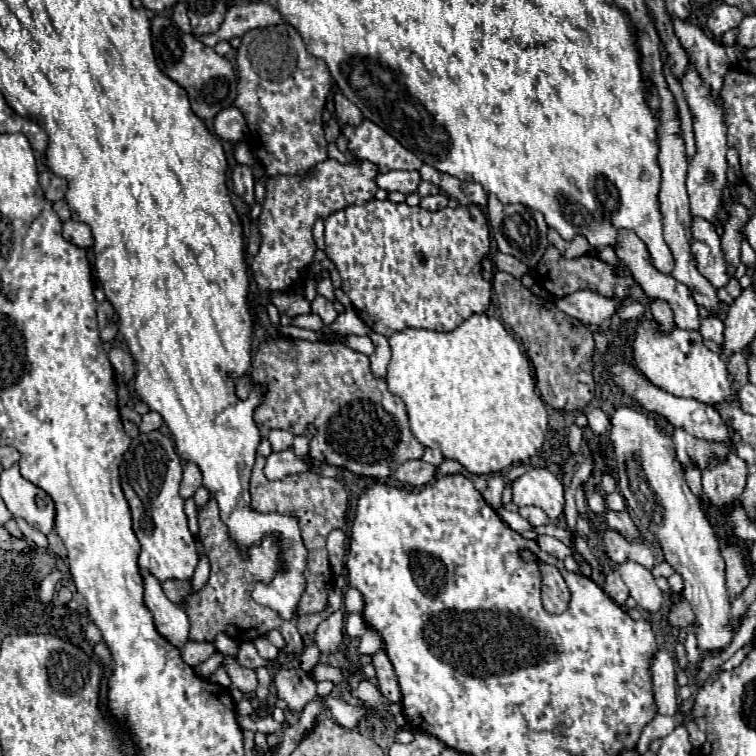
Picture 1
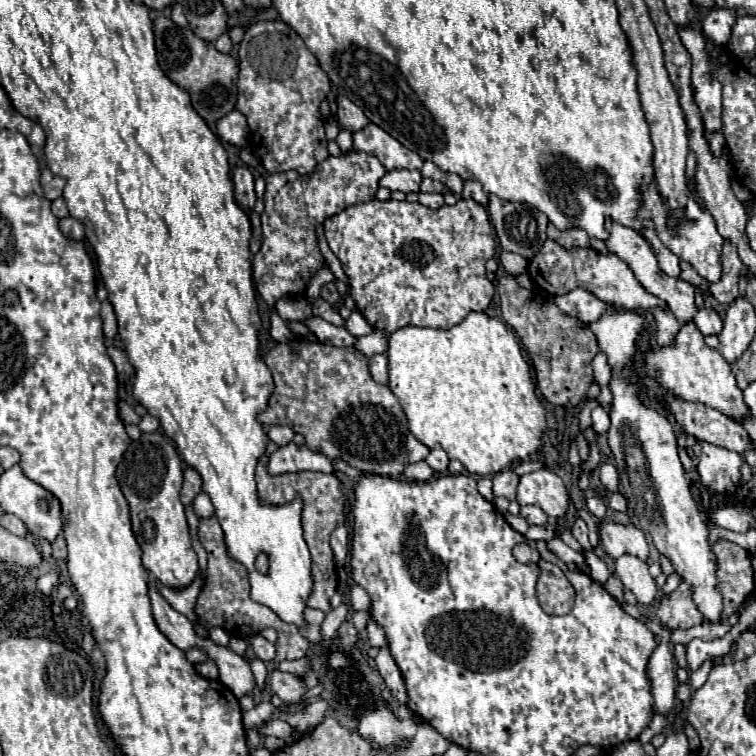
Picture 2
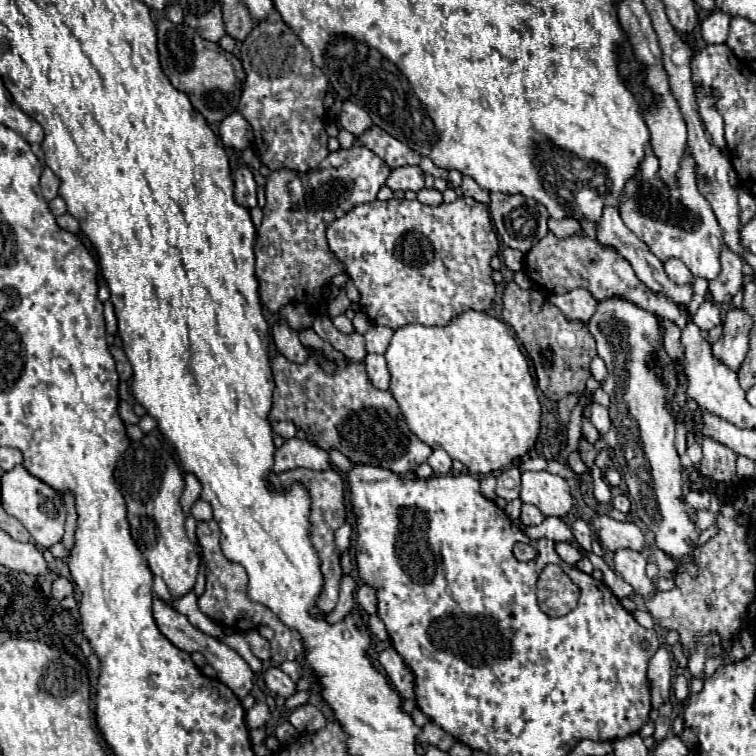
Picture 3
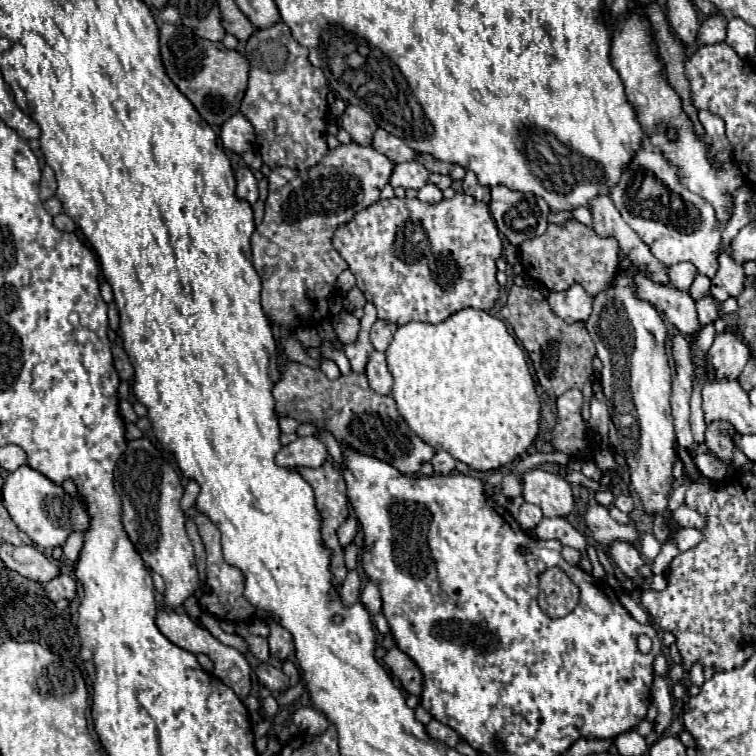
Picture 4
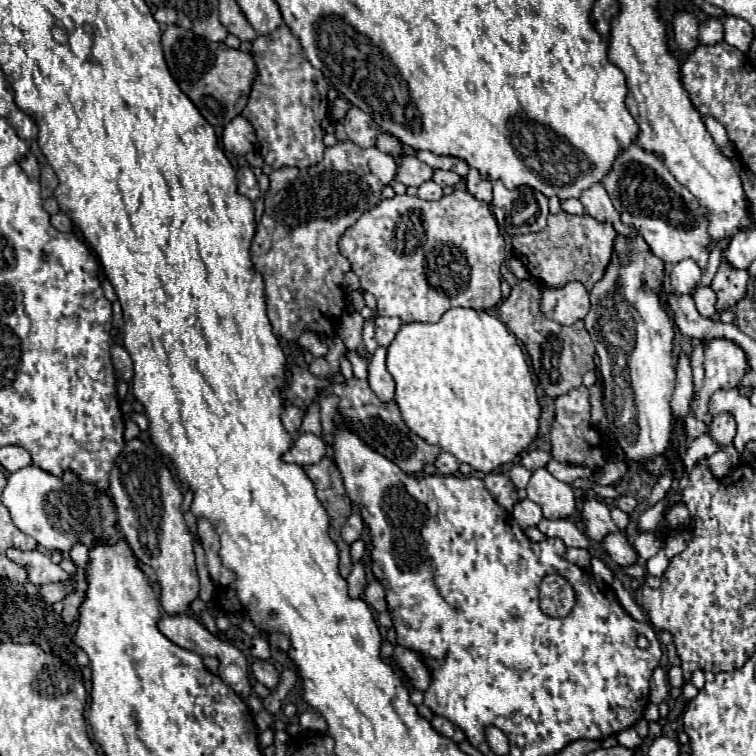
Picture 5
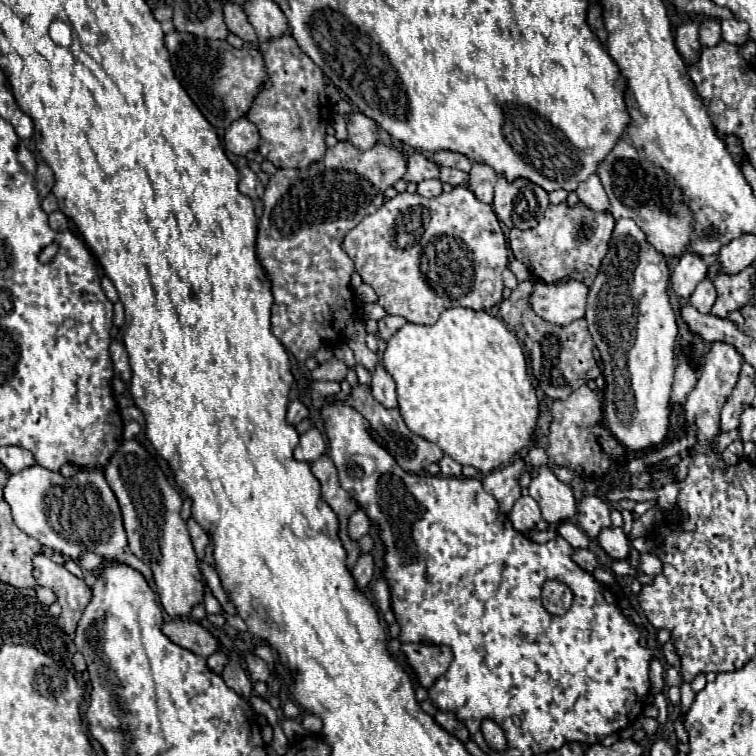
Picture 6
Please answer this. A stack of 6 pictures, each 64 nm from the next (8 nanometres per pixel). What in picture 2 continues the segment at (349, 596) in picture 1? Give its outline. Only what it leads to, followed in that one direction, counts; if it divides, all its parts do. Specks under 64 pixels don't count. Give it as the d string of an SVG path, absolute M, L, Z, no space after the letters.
M352 586L350 588L350 606L354 610L364 610L370 612L370 596L362 586Z

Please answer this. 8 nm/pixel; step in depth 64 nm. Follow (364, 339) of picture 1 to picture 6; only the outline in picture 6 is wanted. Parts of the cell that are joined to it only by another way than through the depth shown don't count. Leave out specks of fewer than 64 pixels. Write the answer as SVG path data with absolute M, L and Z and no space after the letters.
M384 316L380 322L378 322L378 328L380 328L380 336L384 340L390 340L390 336L400 330L402 326L406 324L406 318L402 316Z

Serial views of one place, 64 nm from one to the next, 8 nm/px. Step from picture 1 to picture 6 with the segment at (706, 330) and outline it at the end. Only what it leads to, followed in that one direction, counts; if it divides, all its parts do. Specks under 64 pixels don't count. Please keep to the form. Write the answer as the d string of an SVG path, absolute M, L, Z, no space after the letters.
M704 278L704 280L696 286L696 290L692 292L692 296L690 296L688 302L690 302L690 306L694 306L698 312L710 314L710 310L712 310L712 306L714 306L714 300L716 300L716 288L714 288L712 280Z

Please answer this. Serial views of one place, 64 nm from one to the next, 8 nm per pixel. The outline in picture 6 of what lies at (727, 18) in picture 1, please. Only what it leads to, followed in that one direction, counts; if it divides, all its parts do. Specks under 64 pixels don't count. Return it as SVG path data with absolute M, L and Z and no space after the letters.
M712 18L704 20L700 24L700 42L702 42L702 46L712 48L720 40L722 40L722 36L720 36L720 24L718 24L718 20L712 20Z

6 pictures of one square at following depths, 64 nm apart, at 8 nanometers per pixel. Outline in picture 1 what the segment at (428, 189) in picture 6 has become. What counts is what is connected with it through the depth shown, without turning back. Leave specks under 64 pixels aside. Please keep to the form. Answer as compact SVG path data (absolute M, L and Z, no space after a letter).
M436 194L436 196L424 196L420 198L420 206L426 210L438 210L438 208L446 208L448 206L448 196L446 194Z

